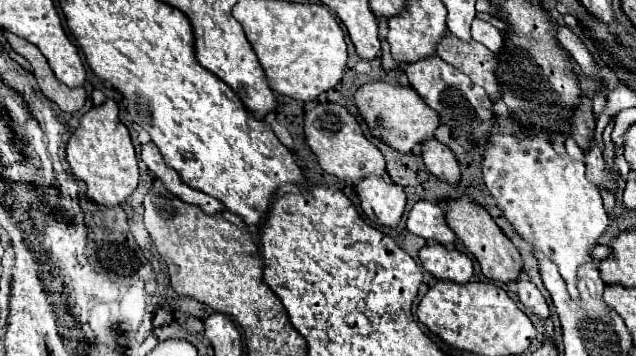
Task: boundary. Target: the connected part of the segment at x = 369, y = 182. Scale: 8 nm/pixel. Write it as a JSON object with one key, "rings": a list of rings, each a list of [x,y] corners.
{"rings":[[[361,178],[355,186],[367,218],[379,226],[397,226],[405,210],[405,190],[385,178]]]}

